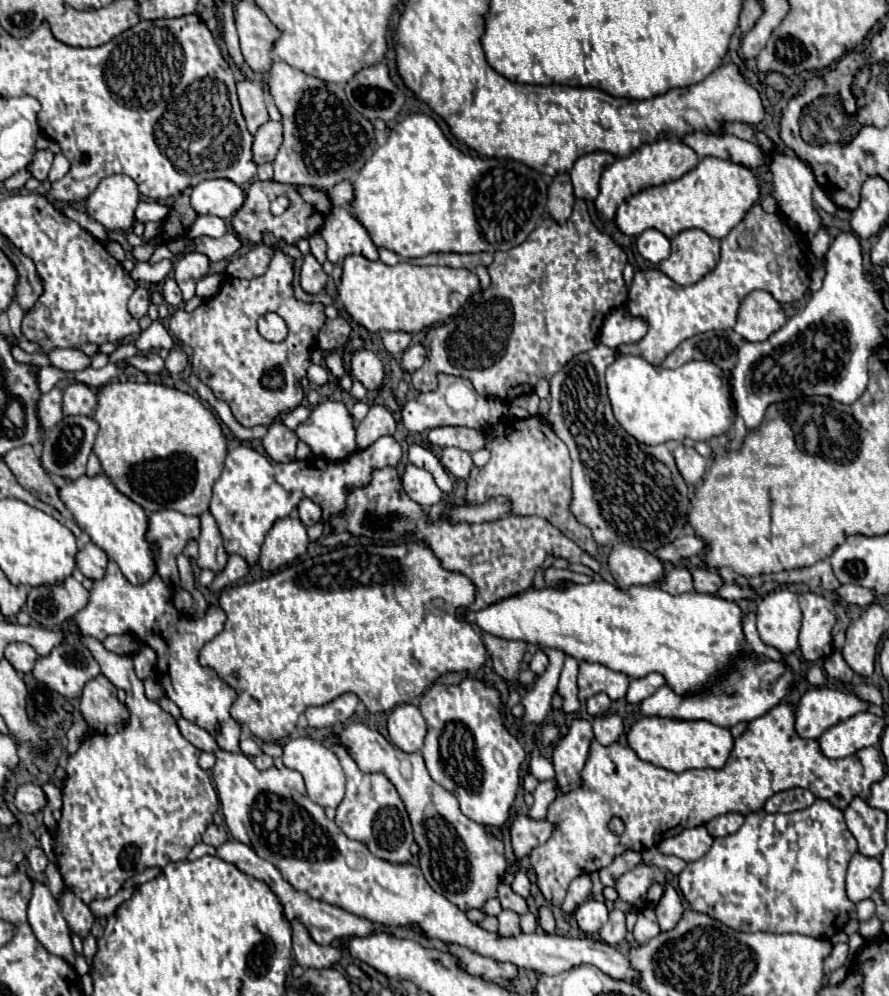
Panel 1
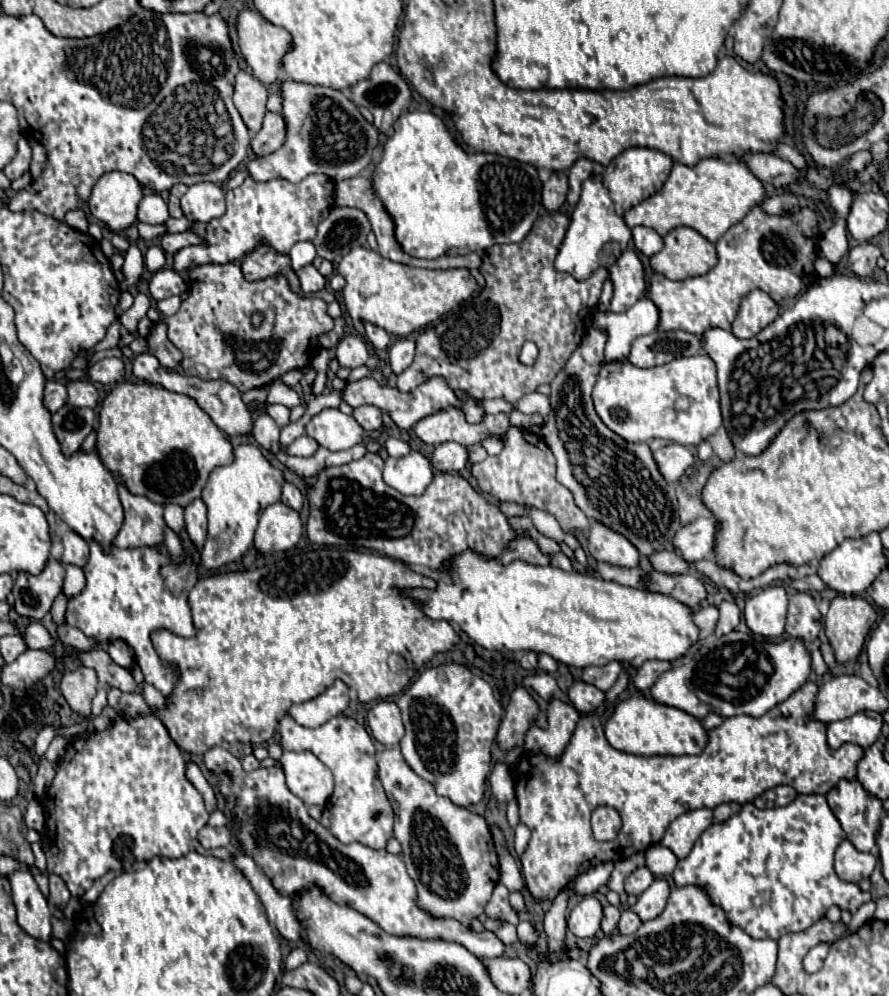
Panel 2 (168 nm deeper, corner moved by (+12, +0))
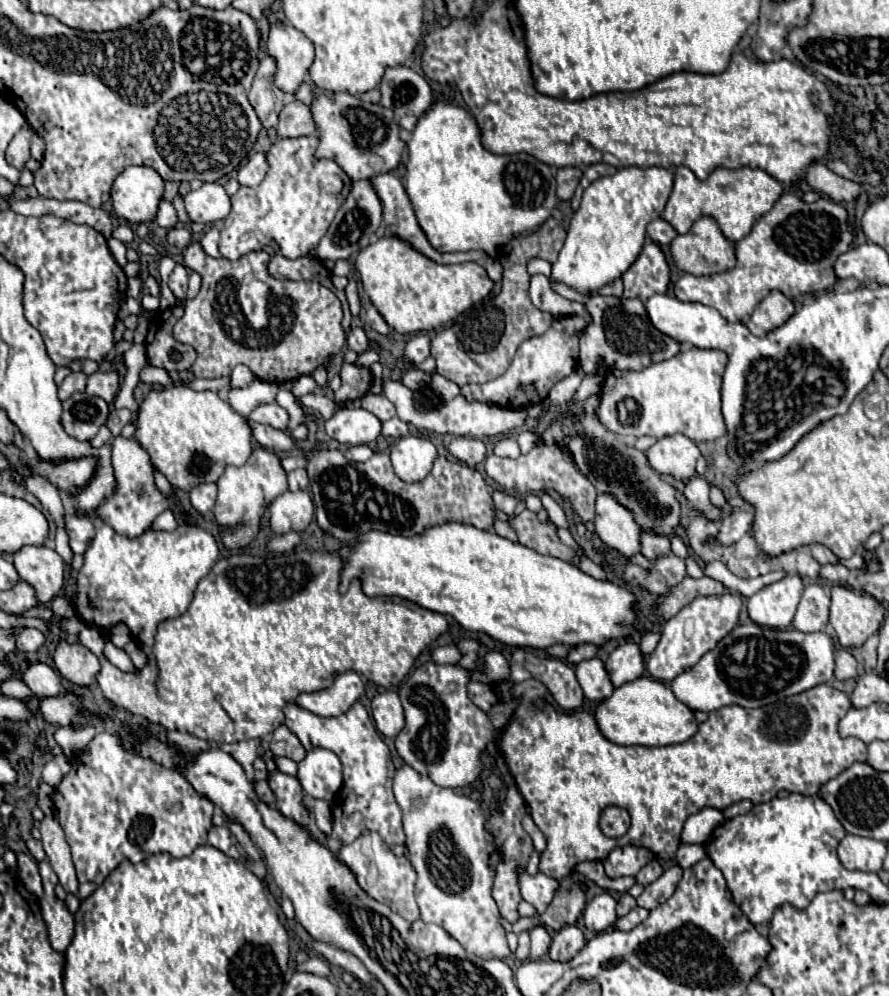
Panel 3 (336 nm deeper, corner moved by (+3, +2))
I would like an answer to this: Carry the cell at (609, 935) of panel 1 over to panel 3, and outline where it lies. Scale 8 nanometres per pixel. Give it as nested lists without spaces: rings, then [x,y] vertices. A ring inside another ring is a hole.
[[[622,893],[620,899],[618,899],[616,913],[618,913],[618,917],[622,917],[622,915],[626,915],[628,911],[632,911],[634,907],[636,907],[636,899],[634,899],[630,893]]]

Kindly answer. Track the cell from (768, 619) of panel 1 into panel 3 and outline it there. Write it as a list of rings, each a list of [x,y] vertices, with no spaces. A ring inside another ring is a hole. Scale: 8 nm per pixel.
[[[786,575],[784,579],[762,587],[748,599],[748,615],[754,623],[772,629],[786,629],[792,623],[800,595],[800,575]]]

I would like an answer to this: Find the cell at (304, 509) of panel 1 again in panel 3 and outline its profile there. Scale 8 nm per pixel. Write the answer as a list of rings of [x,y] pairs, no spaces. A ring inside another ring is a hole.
[[[294,469],[288,473],[288,485],[290,491],[300,491],[300,489],[308,489],[308,473],[306,469]]]

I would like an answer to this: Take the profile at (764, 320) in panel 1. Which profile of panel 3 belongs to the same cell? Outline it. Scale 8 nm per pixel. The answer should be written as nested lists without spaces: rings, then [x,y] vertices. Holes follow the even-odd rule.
[[[770,291],[768,297],[758,303],[746,325],[750,333],[754,333],[756,337],[766,337],[766,333],[786,323],[792,315],[794,315],[794,303],[780,291]]]

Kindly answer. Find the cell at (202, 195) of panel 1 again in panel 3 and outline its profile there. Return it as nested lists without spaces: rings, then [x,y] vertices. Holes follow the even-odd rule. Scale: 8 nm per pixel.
[[[204,183],[186,197],[186,211],[194,223],[214,223],[230,213],[230,197],[220,183]]]

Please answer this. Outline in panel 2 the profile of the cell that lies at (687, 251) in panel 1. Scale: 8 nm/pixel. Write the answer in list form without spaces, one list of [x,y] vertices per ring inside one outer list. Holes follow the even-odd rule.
[[[677,227],[665,235],[665,247],[651,257],[651,269],[671,281],[707,273],[717,263],[715,245],[691,227]]]

